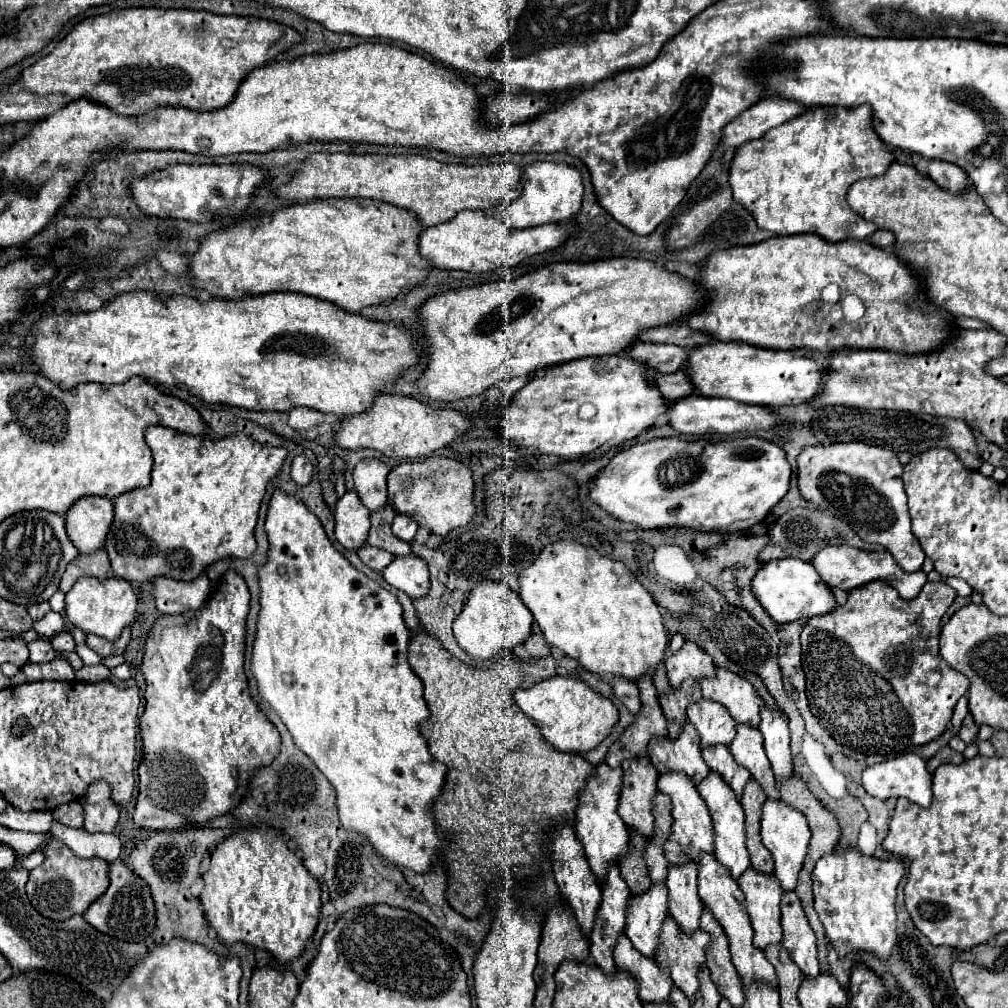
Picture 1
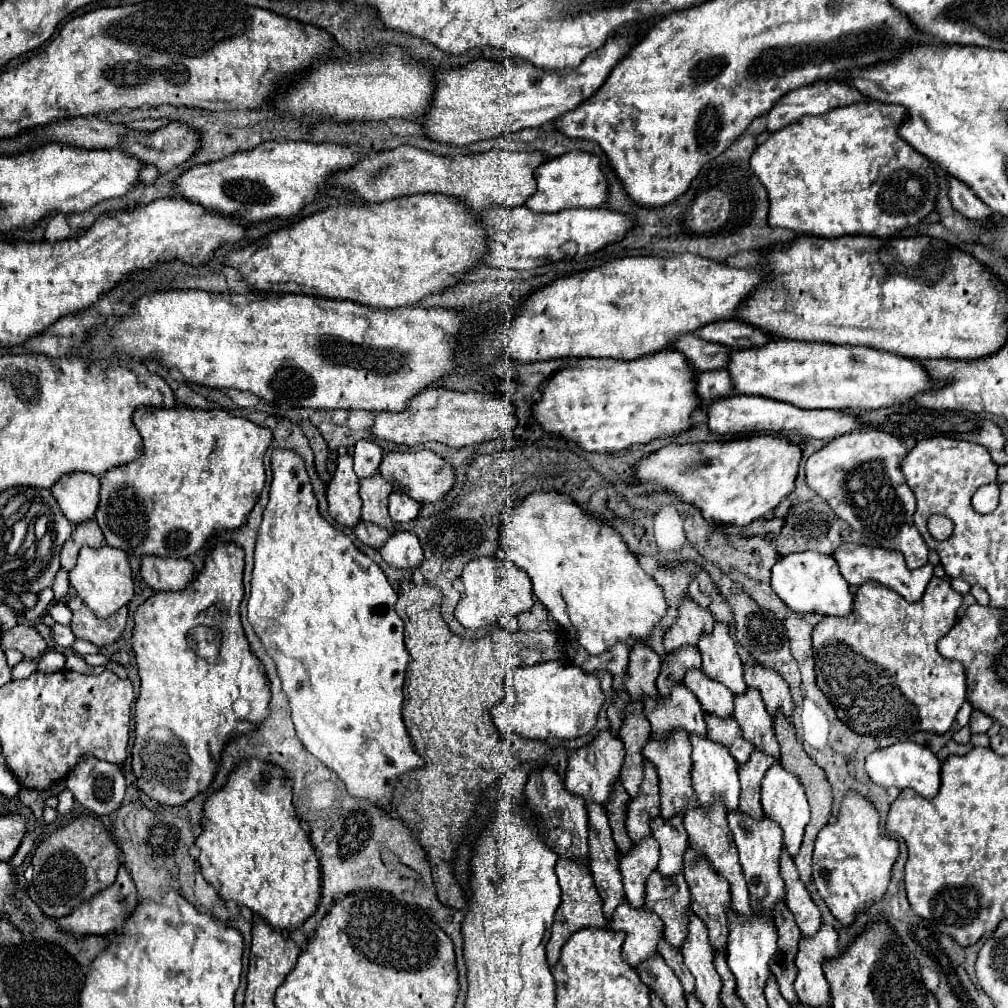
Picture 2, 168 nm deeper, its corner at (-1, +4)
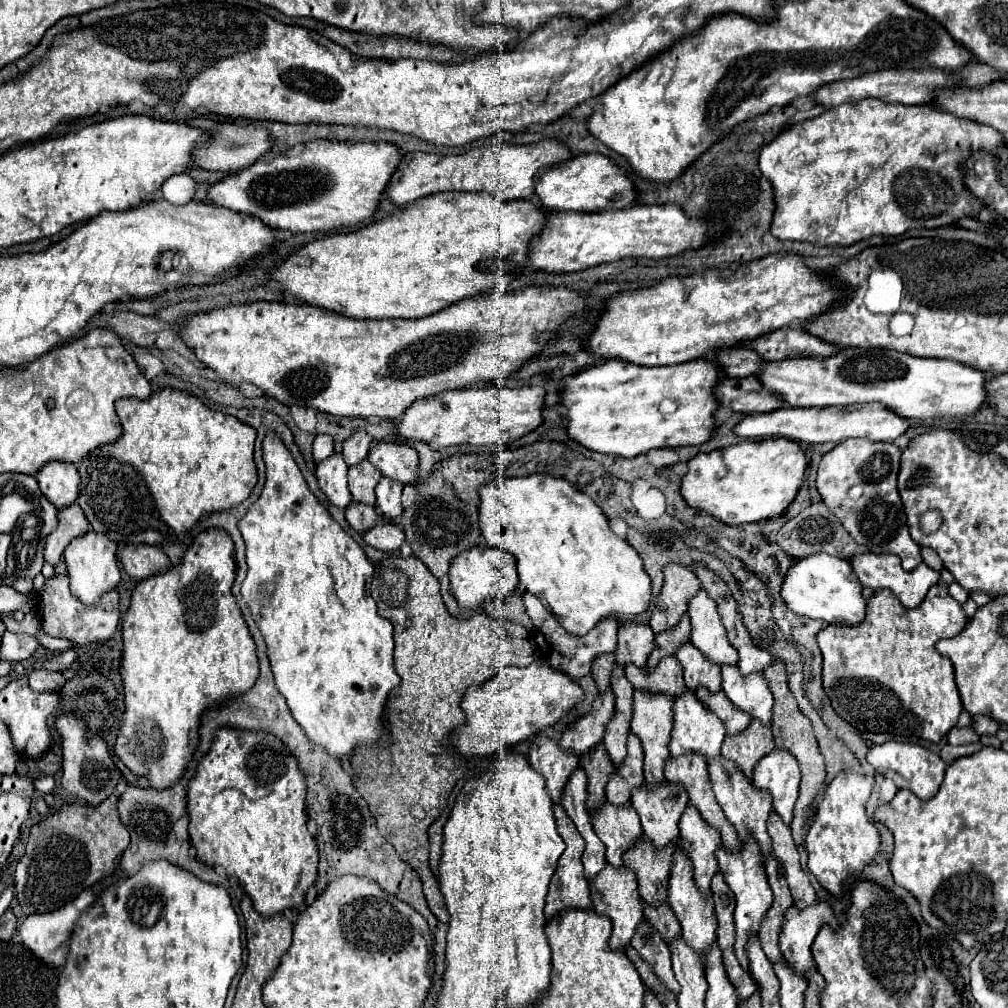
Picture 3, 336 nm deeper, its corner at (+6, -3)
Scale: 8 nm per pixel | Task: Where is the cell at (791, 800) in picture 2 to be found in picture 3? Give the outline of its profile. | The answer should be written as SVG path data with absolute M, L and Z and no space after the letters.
M773 749L757 763L757 769L753 771L753 785L771 795L777 815L785 821L785 825L791 825L795 803L799 799L797 761L787 751Z

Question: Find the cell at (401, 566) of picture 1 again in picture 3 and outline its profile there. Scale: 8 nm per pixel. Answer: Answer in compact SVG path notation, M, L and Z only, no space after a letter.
M377 523L369 533L363 535L365 543L371 545L373 549L385 551L385 553L395 553L405 541L405 533L401 527L391 525L391 523Z

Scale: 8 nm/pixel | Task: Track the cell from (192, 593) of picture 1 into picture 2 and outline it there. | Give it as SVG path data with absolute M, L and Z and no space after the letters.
M140 558L140 576L156 592L184 590L194 574L192 562L184 558Z

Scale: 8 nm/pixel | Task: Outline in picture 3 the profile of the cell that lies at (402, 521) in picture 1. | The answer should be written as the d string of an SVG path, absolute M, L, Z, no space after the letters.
M383 477L383 481L375 489L377 507L389 519L395 519L395 517L399 517L403 513L401 489L403 489L403 485L397 485L397 481L389 481L387 477Z

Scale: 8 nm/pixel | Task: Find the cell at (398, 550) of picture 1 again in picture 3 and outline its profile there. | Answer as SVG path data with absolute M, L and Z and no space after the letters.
M361 461L361 465L355 465L349 469L349 491L353 495L355 503L363 505L375 505L375 485L381 481L381 473L369 465L369 461Z

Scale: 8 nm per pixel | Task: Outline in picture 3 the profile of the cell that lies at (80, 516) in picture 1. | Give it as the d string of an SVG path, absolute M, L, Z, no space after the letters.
M53 461L53 465L45 465L41 473L37 473L37 483L43 495L57 507L65 509L77 503L81 475L75 465L63 465Z

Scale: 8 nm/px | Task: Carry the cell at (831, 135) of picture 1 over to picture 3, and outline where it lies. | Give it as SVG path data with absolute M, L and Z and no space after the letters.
M865 99L853 105L839 105L829 109L829 113L821 113L815 119L807 119L803 123L795 123L791 129L781 131L769 145L765 145L759 153L759 169L763 177L771 183L773 187L773 197L775 197L775 211L773 211L773 221L771 221L771 235L777 239L787 239L787 241L809 241L813 245L853 245L863 239L869 239L873 235L883 235L883 237L895 237L903 235L909 229L937 229L947 223L955 223L957 219L965 215L973 215L973 195L969 189L965 189L961 175L963 167L961 163L969 157L971 151L989 151L1001 159L1001 163L1007 161L1007 149L1003 145L1003 137L991 129L983 127L979 123L971 123L959 117L953 117L945 111L933 109L931 105L897 105L897 103L881 103L875 99Z

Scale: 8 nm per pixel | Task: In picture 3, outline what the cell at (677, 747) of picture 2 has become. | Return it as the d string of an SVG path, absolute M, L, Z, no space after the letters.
M635 691L633 697L633 719L631 731L639 737L645 753L645 781L649 787L665 781L665 761L669 759L669 741L673 731L673 701L667 695L651 695L645 691Z

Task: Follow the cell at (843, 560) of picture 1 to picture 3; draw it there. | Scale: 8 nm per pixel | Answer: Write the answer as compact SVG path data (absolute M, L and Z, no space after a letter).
M875 553L853 555L853 557L849 559L849 563L851 563L853 573L857 575L857 579L859 579L859 583L861 583L863 587L871 587L871 589L891 589L905 607L917 607L917 605L923 601L927 589L939 581L939 573L937 573L935 569L927 567L925 563L921 563L921 565L919 565L917 569L913 569L913 571L905 571L905 569L901 567L899 557L897 557L897 555L889 555L889 553L887 553L887 555L875 555Z

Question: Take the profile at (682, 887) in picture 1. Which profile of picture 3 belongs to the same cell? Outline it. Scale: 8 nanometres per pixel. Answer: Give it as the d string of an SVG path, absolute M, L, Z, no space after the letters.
M667 781L653 785L653 789L643 785L643 789L633 793L631 805L641 819L645 837L655 849L663 849L665 845L677 841L677 823L687 807L687 797L681 793L681 789L673 789L673 785Z

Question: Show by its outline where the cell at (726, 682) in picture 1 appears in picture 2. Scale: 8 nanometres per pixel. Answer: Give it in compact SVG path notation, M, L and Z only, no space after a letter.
M716 620L714 630L710 634L702 634L698 648L702 652L702 668L710 678L722 682L734 694L742 694L746 690L742 660L728 634L728 624Z

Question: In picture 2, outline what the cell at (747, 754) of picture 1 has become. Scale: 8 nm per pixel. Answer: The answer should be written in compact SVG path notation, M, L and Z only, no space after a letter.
M746 688L744 694L734 694L734 718L738 720L744 738L766 754L778 758L778 742L774 736L774 720L756 688Z

